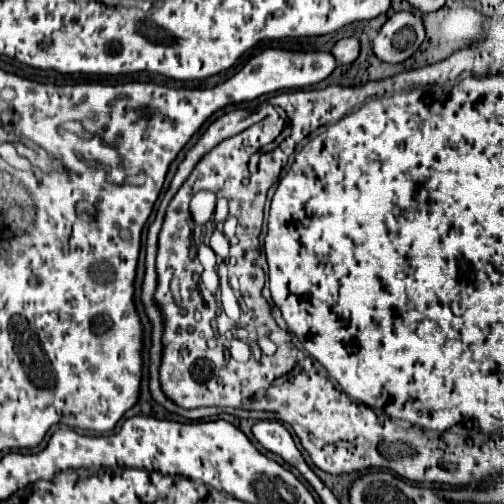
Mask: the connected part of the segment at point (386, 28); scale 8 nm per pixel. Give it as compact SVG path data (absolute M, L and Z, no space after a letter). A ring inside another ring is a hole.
M398 11L382 25L372 49L386 63L402 63L422 45L424 37L426 27L420 13Z

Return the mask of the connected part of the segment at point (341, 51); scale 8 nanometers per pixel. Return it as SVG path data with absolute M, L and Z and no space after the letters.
M346 37L340 39L334 47L332 47L332 55L340 61L340 63L352 63L360 53L360 41L356 37Z

